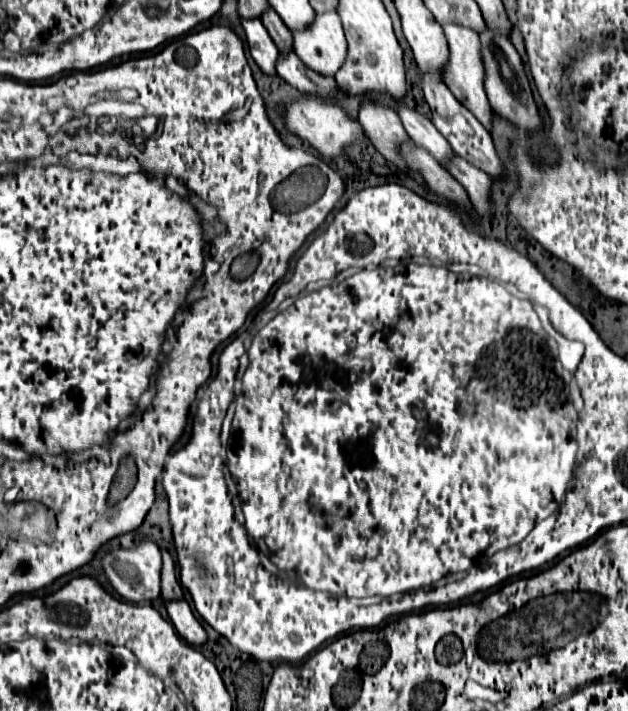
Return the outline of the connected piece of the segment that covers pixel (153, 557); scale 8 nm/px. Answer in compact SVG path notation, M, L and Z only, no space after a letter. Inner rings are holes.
M143 540L131 548L111 546L103 560L101 560L103 574L109 586L129 602L143 602L143 600L157 600L161 596L159 588L159 572L161 572L161 552L159 546L151 540Z

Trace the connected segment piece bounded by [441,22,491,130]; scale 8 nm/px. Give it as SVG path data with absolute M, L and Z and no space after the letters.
M441 24L445 38L447 38L447 46L449 46L449 58L447 64L443 68L443 80L447 84L447 88L453 92L453 96L469 110L473 112L473 116L477 116L477 120L487 126L487 130L491 128L491 106L489 100L485 96L483 90L483 62L481 62L481 54L479 54L479 36L461 26L461 24Z

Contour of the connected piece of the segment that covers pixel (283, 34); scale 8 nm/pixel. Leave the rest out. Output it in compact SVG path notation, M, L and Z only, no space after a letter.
M269 8L269 10L261 16L261 22L263 22L263 26L267 28L269 36L273 38L273 42L277 44L279 50L289 50L289 48L293 48L291 32L289 32L289 28L283 24L283 20L277 16L275 10Z

